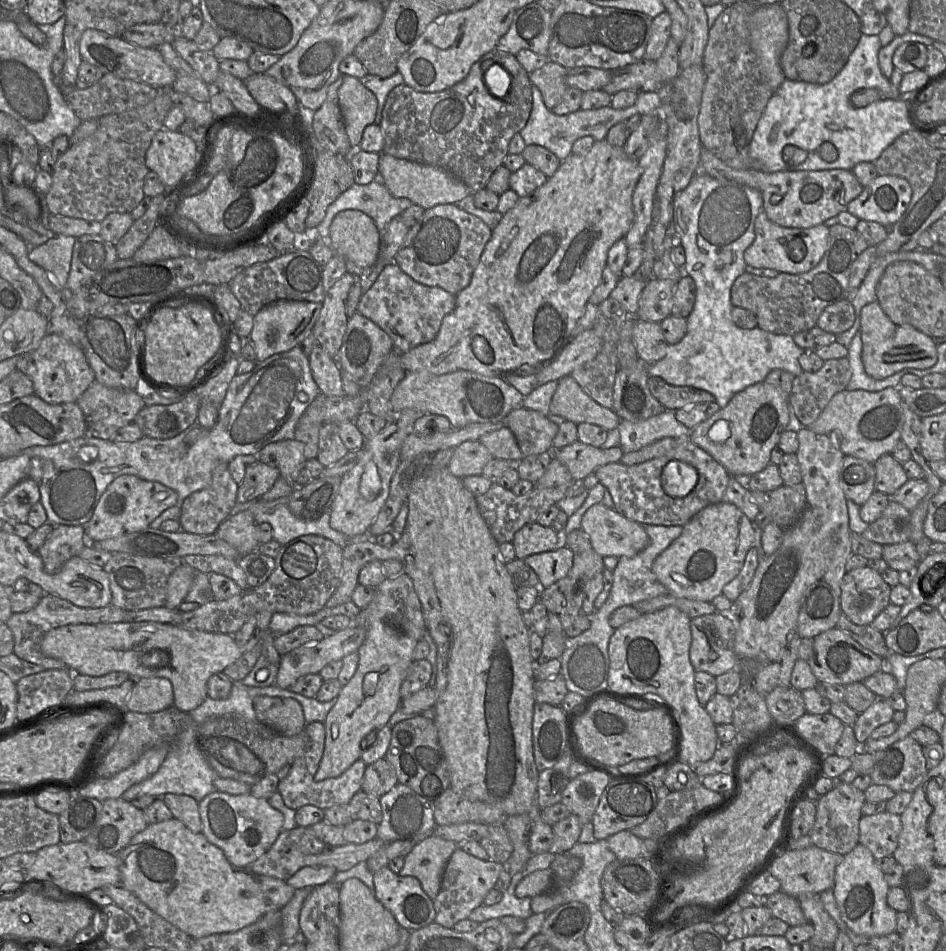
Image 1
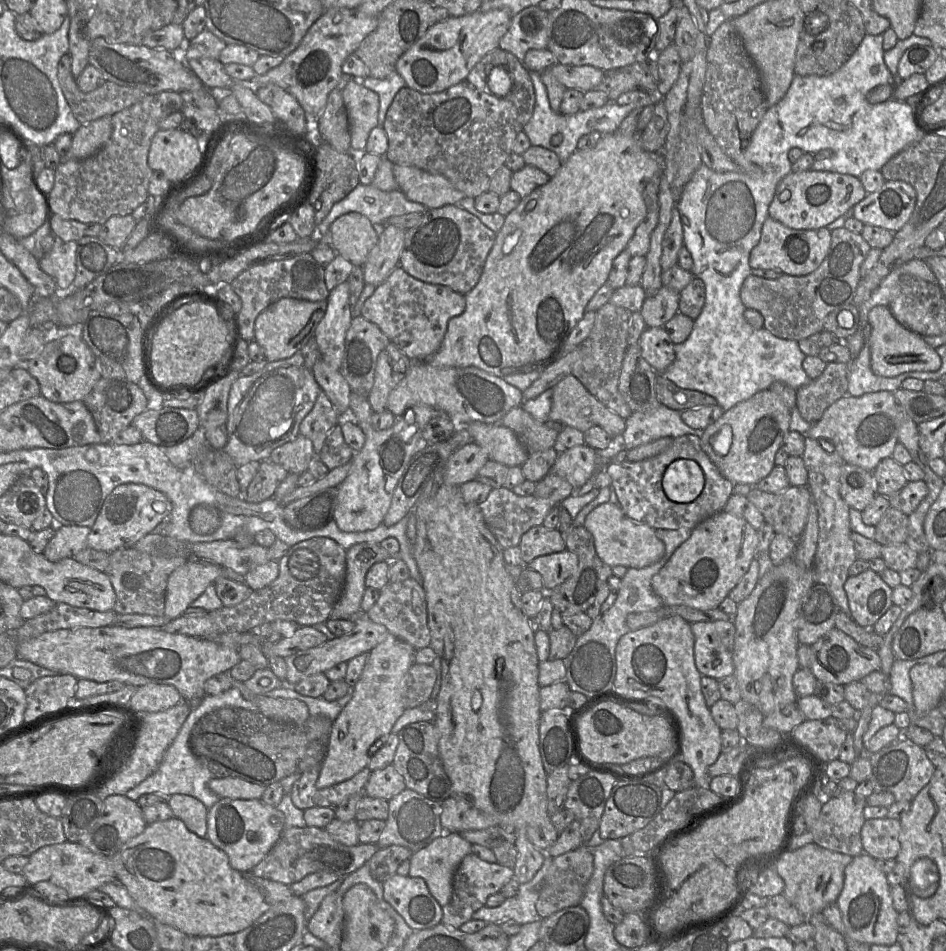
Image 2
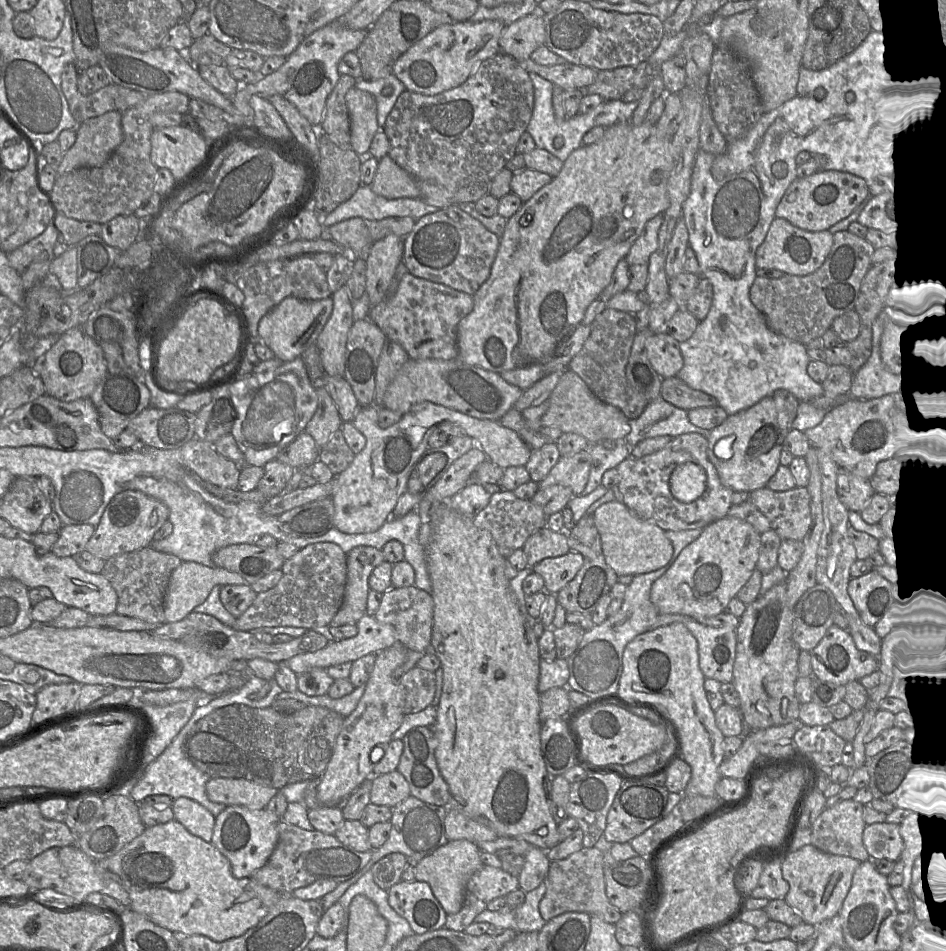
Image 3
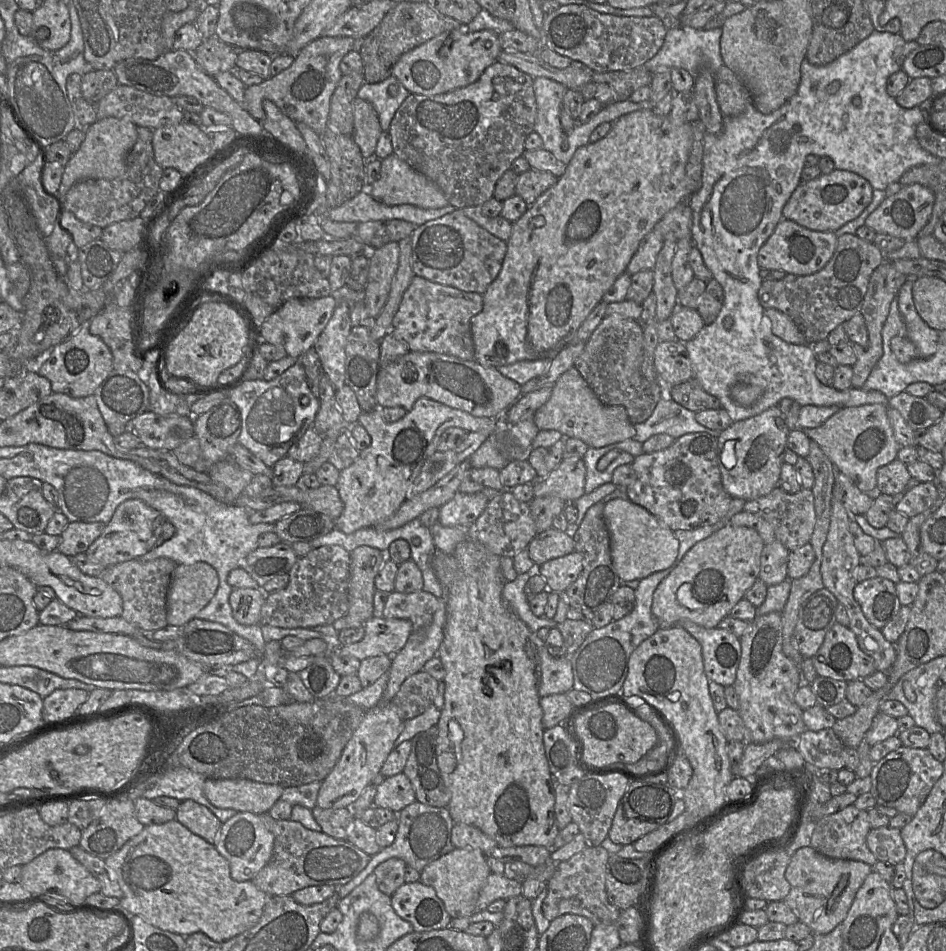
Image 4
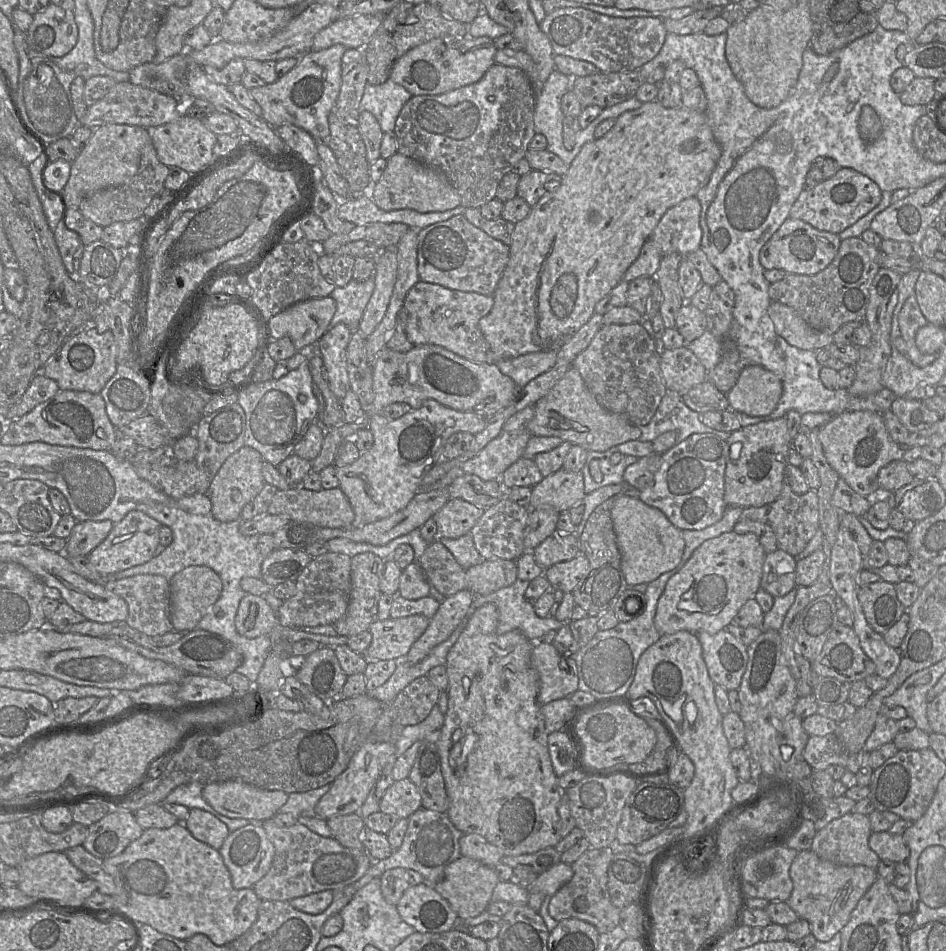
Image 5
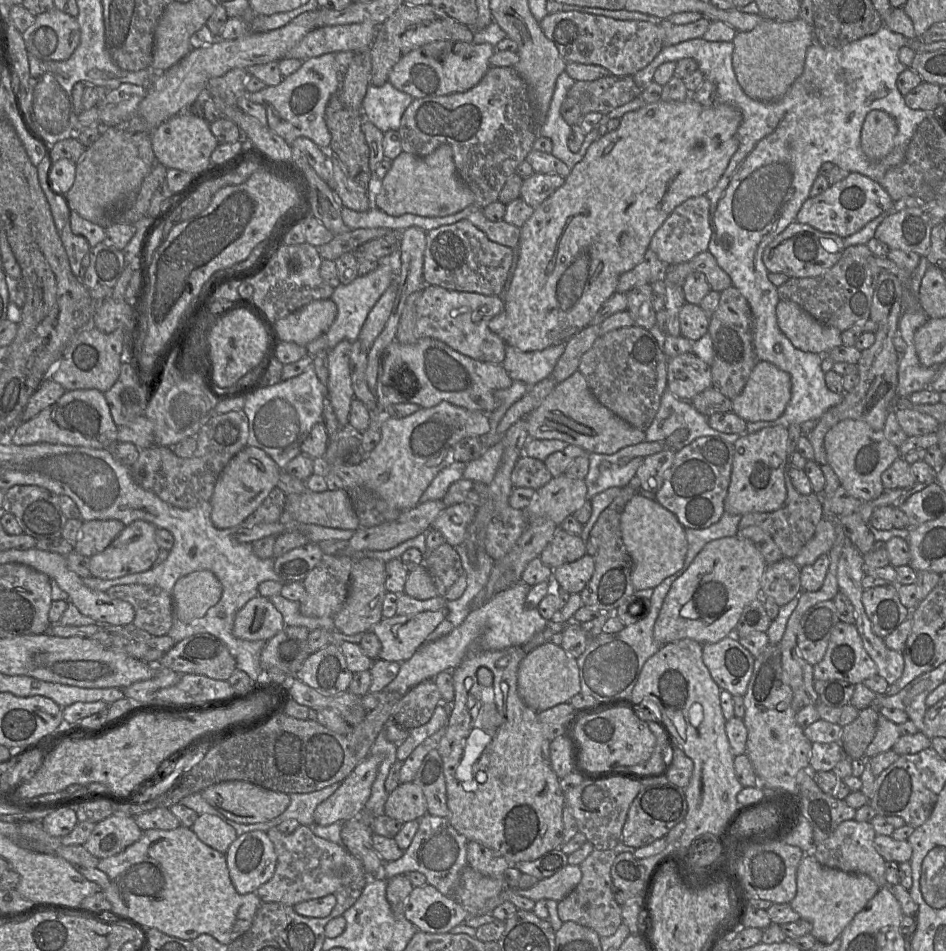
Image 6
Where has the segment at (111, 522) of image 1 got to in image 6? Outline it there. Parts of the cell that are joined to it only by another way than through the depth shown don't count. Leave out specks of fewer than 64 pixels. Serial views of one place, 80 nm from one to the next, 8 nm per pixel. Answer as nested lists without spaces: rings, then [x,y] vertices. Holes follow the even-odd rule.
[[[135,520],[126,525],[103,551],[89,557],[91,576],[109,580],[150,569],[154,565],[159,551],[155,540],[156,529],[156,526],[144,520]]]

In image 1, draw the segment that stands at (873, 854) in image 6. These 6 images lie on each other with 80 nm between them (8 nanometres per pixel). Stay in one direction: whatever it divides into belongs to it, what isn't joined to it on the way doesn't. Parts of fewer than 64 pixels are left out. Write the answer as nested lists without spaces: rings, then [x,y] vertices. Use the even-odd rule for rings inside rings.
[[[840,784],[820,796],[816,803],[816,819],[809,836],[812,844],[829,852],[845,855],[859,843],[861,808],[866,802],[864,791],[853,784]]]

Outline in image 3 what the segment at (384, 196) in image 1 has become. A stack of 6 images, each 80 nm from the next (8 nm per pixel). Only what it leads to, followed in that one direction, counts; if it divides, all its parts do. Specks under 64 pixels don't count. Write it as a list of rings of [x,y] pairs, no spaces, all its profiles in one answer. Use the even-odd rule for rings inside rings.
[[[361,185],[350,199],[320,218],[320,224],[328,228],[353,217],[360,217],[366,222],[388,217],[411,217],[418,220],[439,209],[427,204],[422,198],[387,199],[375,194],[369,186]]]

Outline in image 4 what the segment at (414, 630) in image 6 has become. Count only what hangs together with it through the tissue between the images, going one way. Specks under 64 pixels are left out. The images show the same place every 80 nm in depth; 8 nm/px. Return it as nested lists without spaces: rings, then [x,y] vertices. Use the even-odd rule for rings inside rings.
[[[371,617],[363,625],[364,637],[356,643],[336,648],[342,655],[353,656],[360,661],[386,655],[393,657],[407,643],[413,632],[411,621],[407,619],[384,619]]]

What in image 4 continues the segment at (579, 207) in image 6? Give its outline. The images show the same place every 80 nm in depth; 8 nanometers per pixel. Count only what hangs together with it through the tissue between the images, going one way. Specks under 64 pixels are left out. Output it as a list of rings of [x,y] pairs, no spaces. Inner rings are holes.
[[[645,107],[620,116],[612,123],[611,129],[605,137],[588,143],[574,152],[564,174],[558,178],[557,183],[528,206],[526,212],[512,225],[512,233],[507,241],[507,251],[502,267],[483,293],[481,311],[471,318],[475,361],[484,367],[497,368],[520,360],[551,359],[565,345],[574,340],[576,331],[592,309],[602,300],[616,279],[626,271],[627,265],[644,236],[653,230],[655,224],[669,210],[680,203],[687,202],[688,198],[700,188],[701,182],[693,179],[686,172],[693,140],[694,125],[692,123],[675,123],[669,115],[657,115],[653,112],[652,107]]]

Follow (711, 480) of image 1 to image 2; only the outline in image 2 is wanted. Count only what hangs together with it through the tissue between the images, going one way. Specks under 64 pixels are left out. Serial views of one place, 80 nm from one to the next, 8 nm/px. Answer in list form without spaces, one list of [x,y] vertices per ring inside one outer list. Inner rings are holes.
[[[695,434],[676,437],[662,452],[640,461],[610,462],[605,466],[605,471],[611,477],[610,487],[615,490],[618,505],[625,515],[654,529],[693,529],[699,523],[723,511],[734,490],[734,484],[720,473],[702,449],[700,436]],[[682,458],[696,461],[705,476],[703,491],[697,499],[690,503],[671,501],[662,487],[663,474],[668,465],[672,461]]]

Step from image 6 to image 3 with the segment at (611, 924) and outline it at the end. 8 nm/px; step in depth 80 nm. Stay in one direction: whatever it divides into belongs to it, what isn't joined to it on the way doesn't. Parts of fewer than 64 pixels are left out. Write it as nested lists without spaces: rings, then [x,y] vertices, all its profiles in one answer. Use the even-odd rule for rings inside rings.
[[[593,846],[583,847],[565,859],[550,862],[544,879],[546,891],[539,903],[539,912],[546,922],[565,912],[597,915],[610,924],[620,920],[621,912],[610,903],[606,895],[603,857],[604,852]]]

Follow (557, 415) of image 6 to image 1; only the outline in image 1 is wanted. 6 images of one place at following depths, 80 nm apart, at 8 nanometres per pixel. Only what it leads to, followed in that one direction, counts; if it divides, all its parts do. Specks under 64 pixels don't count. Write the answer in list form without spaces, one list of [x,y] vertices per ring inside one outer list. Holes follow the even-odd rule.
[[[570,376],[559,379],[552,396],[549,413],[573,423],[590,423],[604,429],[617,428],[621,419],[614,410],[606,408],[589,397]]]

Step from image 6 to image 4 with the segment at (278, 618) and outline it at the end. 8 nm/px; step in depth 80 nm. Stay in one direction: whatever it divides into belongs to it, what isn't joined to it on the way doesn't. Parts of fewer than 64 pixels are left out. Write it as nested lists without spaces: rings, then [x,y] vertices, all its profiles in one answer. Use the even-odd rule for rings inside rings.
[[[232,588],[229,603],[233,617],[243,625],[259,624],[265,597],[260,588]]]

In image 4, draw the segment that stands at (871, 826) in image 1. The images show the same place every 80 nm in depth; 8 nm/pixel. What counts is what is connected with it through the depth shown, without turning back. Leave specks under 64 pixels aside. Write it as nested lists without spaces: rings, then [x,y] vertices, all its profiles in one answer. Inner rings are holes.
[[[889,826],[872,828],[867,834],[866,843],[877,860],[896,865],[905,859],[906,847],[901,829]]]

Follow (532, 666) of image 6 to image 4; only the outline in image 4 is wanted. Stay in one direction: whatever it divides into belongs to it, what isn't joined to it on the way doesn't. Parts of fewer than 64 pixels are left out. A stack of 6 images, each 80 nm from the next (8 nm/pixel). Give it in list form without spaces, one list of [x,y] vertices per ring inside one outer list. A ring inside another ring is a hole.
[[[538,645],[541,681],[539,696],[566,694],[573,689],[574,678],[570,657],[554,657],[546,645]]]

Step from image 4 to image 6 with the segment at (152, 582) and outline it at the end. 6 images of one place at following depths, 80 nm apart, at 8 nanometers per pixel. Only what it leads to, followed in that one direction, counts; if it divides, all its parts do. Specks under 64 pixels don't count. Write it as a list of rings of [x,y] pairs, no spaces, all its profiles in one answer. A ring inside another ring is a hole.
[[[124,584],[110,587],[106,593],[112,598],[118,598],[129,602],[135,611],[133,624],[152,636],[164,636],[170,630],[173,623],[173,604],[170,593],[157,586],[142,584]]]

